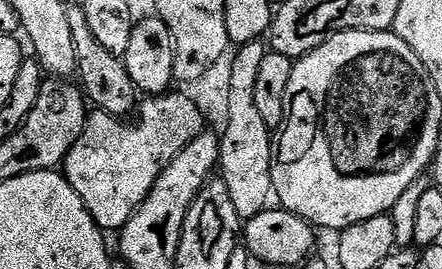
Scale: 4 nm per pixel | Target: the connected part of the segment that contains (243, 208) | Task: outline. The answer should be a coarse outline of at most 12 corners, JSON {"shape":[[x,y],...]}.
{"shape":[[264,41],[242,45],[220,135],[221,179],[242,221],[273,191],[273,136],[255,107]]}

